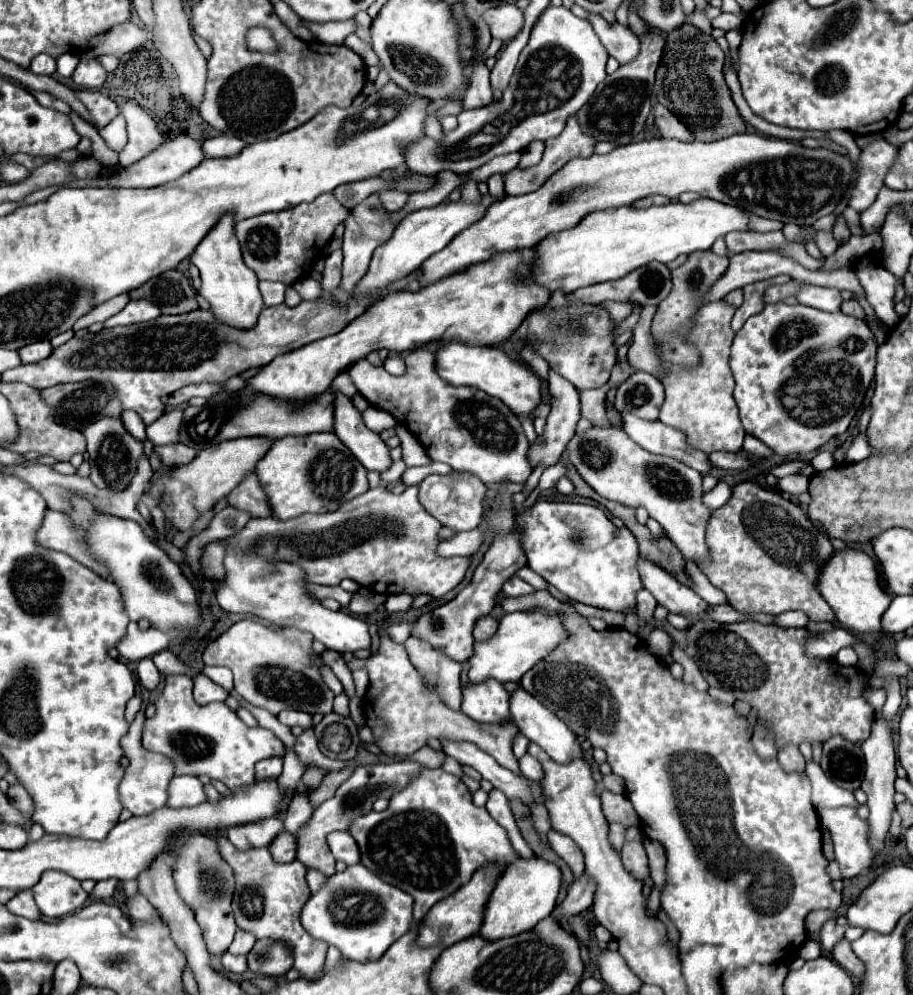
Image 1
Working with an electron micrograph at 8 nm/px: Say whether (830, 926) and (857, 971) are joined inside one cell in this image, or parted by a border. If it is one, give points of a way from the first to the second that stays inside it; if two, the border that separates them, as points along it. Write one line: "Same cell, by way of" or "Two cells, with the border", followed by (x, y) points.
Two cells, with the border (830, 955), (833, 952), (833, 949), (836, 949), (836, 946), (840, 944), (840, 942), (844, 939)

